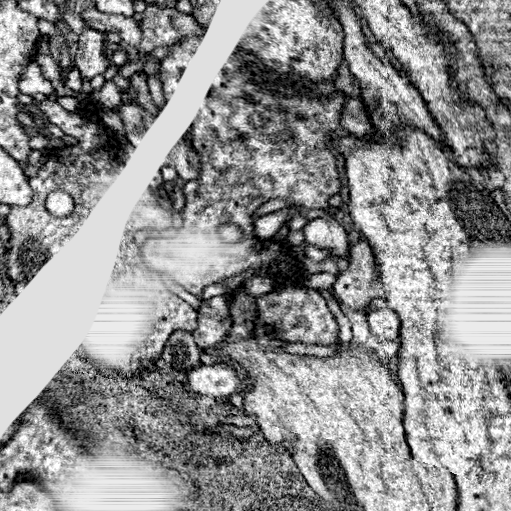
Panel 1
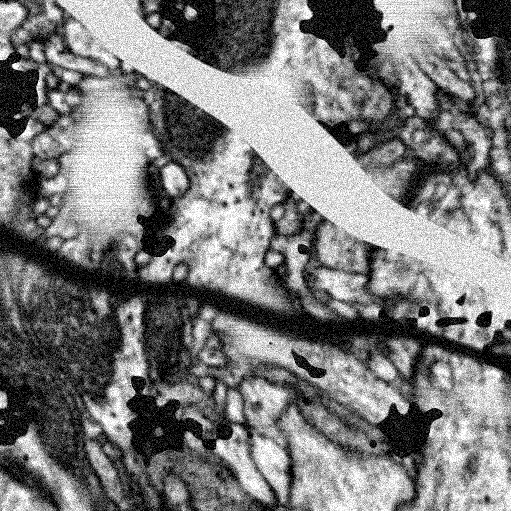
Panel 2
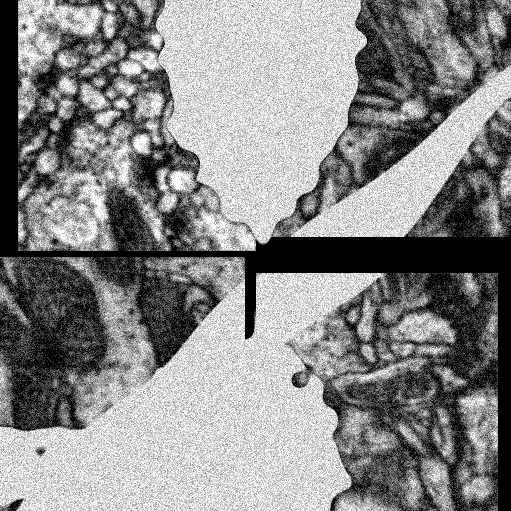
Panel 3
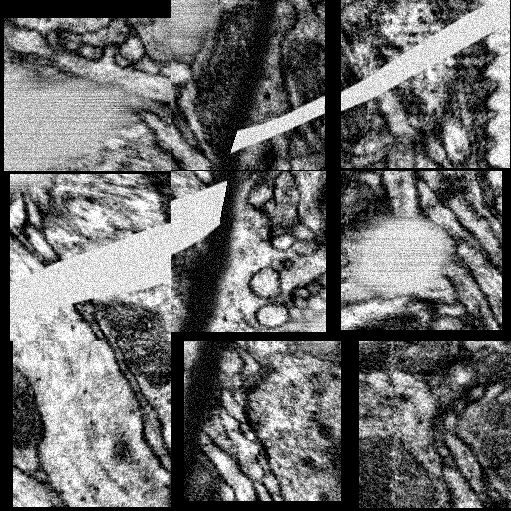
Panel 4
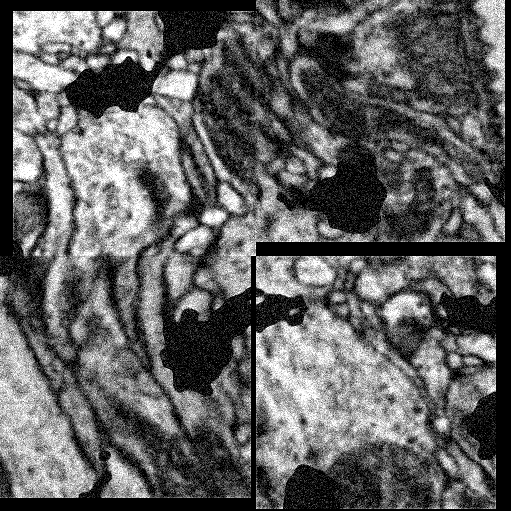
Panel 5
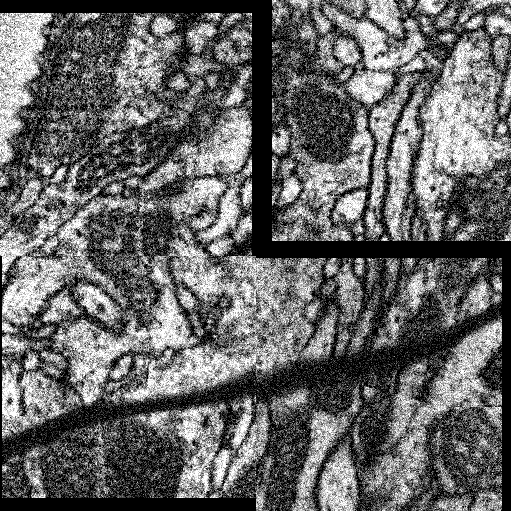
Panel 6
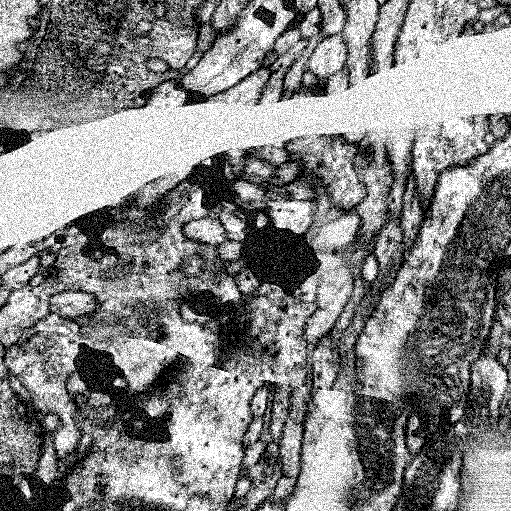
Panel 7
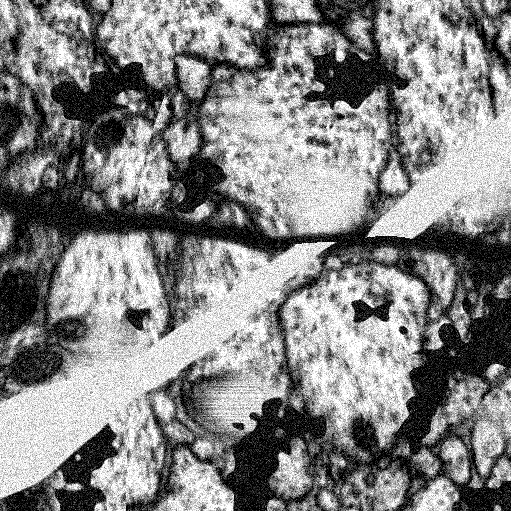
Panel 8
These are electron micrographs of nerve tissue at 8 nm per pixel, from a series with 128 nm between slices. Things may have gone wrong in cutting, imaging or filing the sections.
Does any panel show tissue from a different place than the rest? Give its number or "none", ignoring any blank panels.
8

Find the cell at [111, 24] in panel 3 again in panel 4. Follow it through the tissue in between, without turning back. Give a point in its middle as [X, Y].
[158, 88]

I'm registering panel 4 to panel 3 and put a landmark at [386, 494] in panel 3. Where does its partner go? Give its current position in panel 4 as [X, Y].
[384, 488]

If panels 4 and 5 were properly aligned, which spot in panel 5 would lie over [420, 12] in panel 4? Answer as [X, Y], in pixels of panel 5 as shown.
[424, 30]

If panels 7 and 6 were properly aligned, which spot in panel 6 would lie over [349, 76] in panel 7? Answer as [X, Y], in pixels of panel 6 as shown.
[377, 109]

